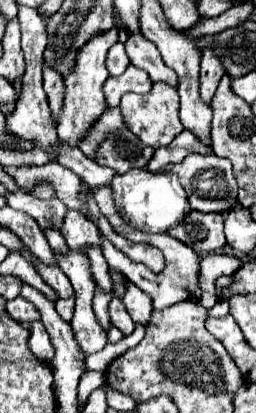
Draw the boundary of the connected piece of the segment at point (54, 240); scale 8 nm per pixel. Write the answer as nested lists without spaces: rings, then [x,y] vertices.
[[[47,228],[47,230],[45,230],[45,236],[47,236],[47,242],[49,242],[49,246],[51,246],[53,250],[63,250],[63,252],[67,250],[61,232],[57,232],[57,230],[53,230],[53,228]]]

